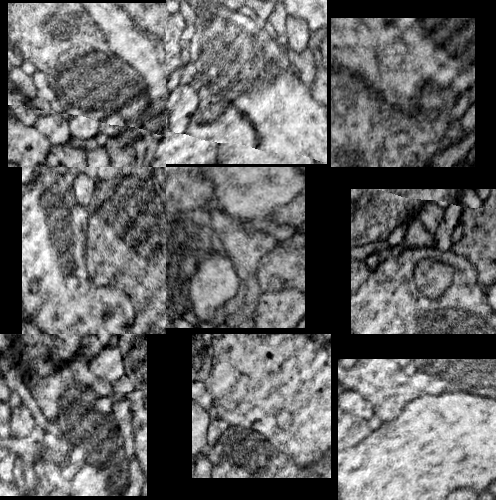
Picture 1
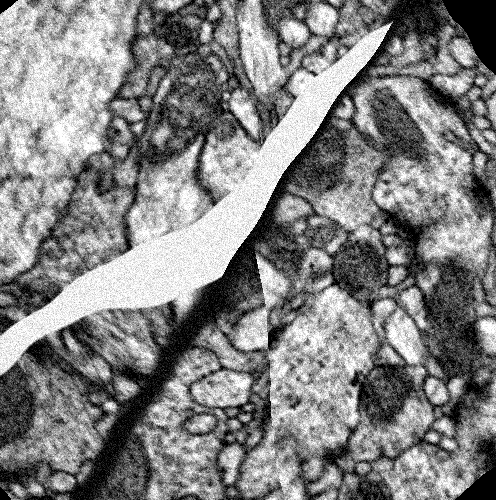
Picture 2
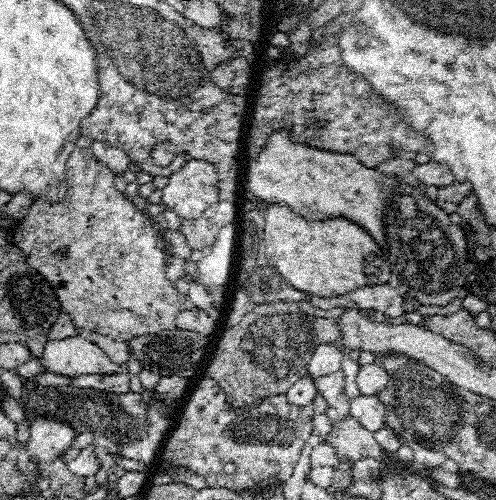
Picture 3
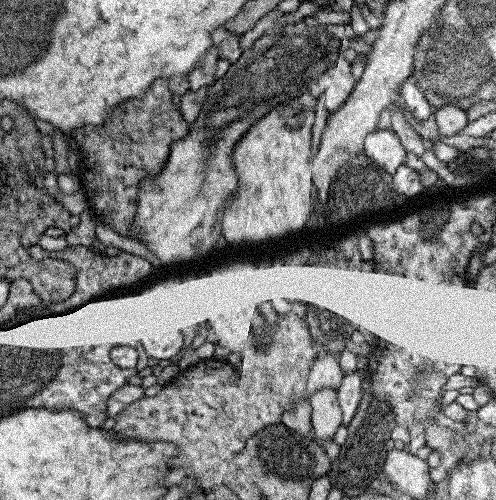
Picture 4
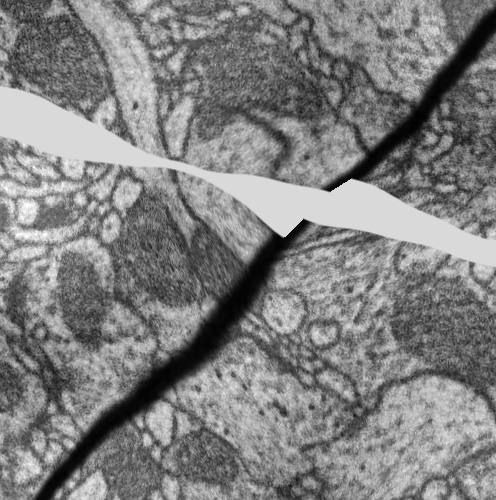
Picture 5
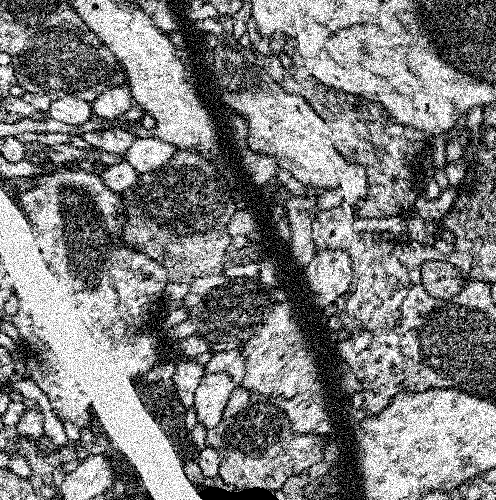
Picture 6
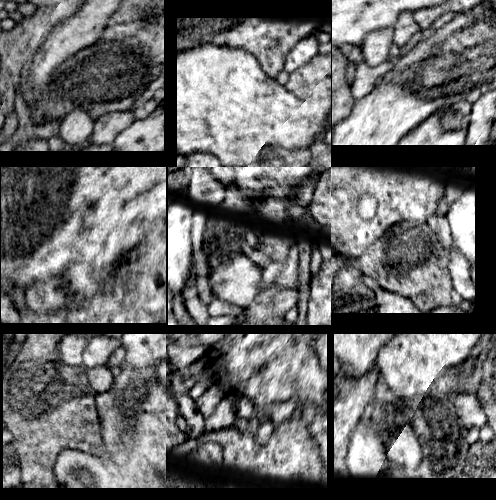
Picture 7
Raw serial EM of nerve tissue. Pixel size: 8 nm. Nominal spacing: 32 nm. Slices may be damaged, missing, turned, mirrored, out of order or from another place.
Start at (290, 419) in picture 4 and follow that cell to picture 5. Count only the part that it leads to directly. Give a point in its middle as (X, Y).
(185, 424)

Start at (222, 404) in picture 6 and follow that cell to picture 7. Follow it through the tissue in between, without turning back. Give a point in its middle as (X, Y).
(468, 219)

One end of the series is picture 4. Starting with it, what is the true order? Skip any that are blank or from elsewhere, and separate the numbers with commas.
4, 5, 6, 2, 3, 1, 7

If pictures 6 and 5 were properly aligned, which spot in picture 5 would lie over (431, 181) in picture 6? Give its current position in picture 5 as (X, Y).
(429, 132)

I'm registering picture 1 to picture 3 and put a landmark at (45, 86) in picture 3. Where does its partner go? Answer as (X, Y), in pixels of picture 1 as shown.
(434, 437)

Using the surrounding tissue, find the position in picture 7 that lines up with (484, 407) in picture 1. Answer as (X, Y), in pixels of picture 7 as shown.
(188, 65)

